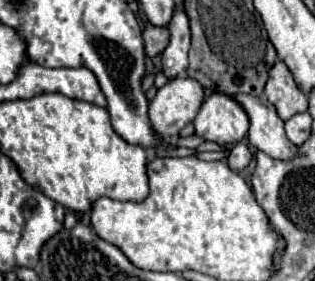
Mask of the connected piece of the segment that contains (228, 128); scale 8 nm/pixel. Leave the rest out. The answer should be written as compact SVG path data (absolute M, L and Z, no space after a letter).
M212 93L204 99L196 119L196 135L222 145L234 145L244 139L250 119L242 105L224 93Z

